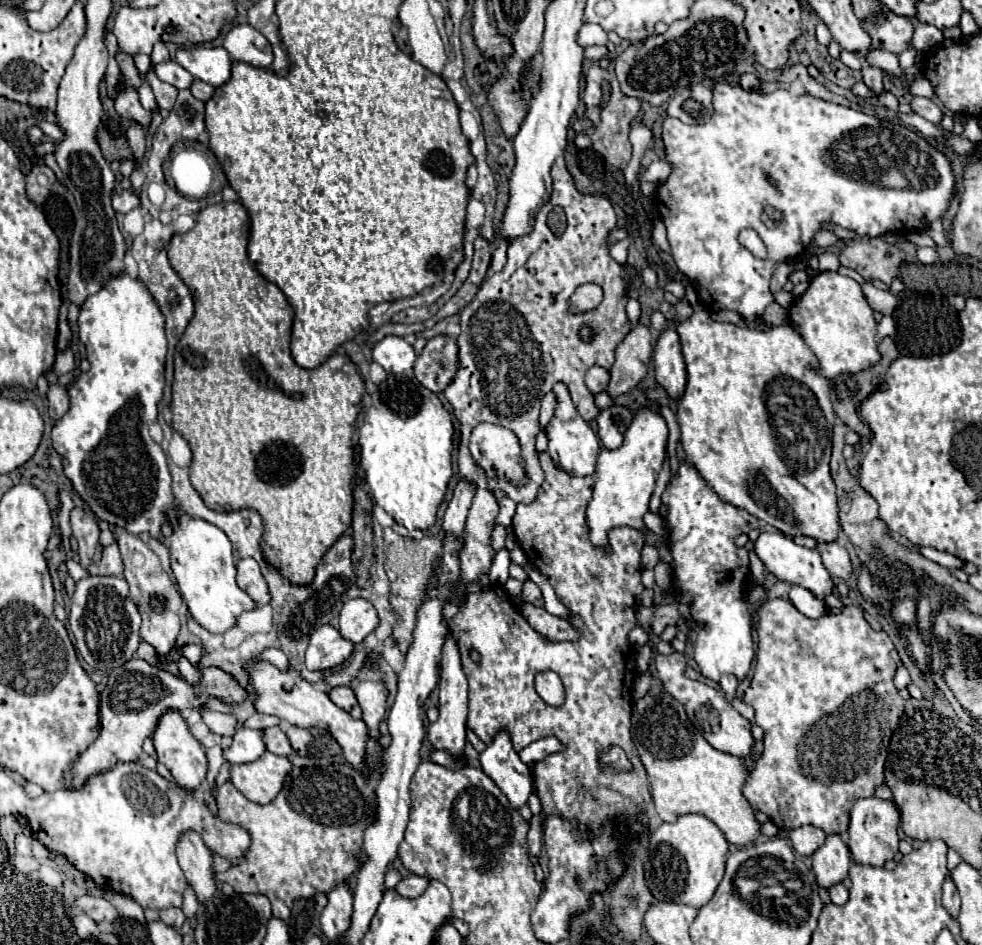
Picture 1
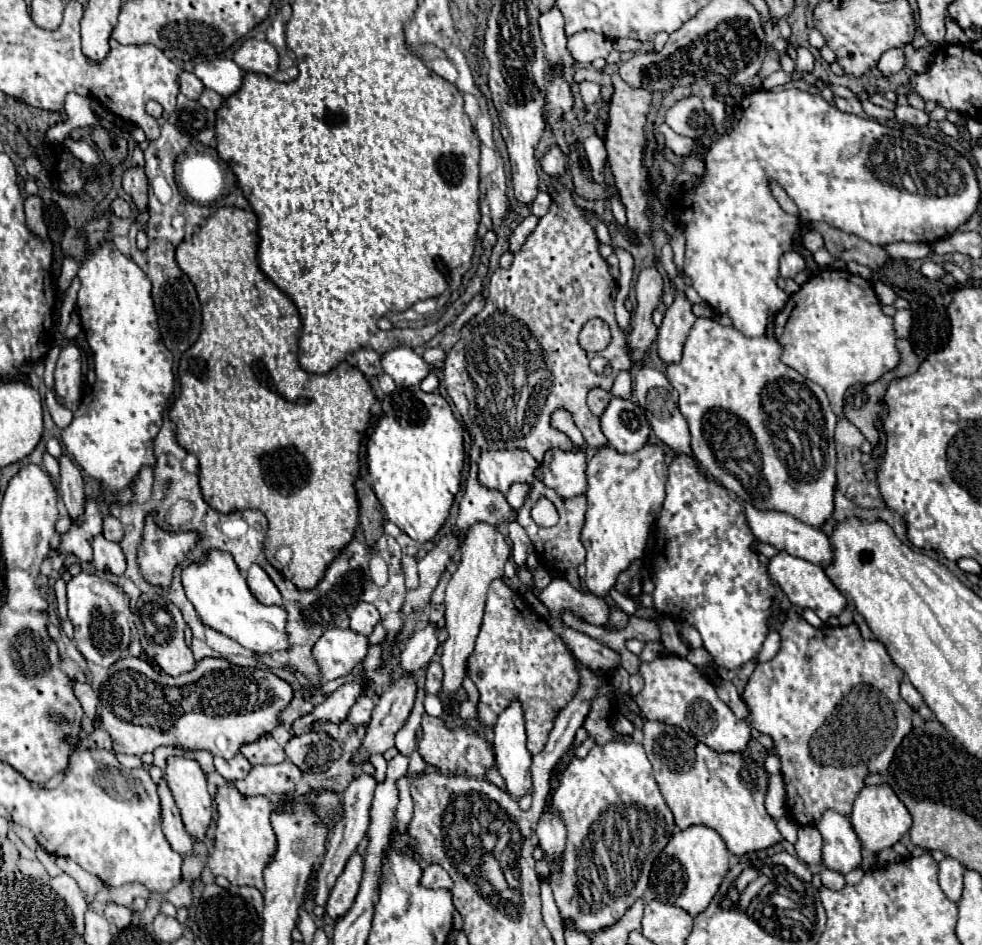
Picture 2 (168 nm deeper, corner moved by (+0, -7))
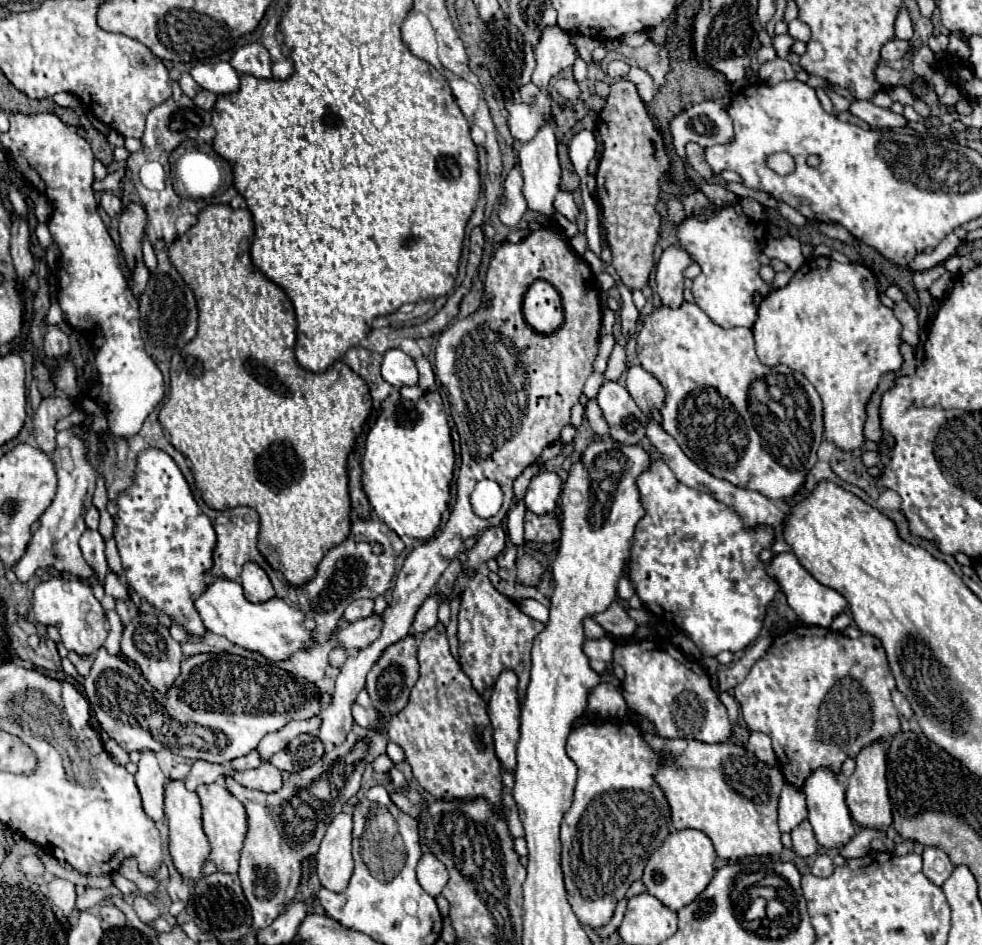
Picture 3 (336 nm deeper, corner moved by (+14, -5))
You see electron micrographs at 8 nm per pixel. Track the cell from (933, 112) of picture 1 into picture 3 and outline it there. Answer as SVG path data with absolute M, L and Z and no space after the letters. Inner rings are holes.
M853 101L849 111L853 115L857 115L859 119L867 121L871 127L905 127L907 119L903 115L893 113L891 109L881 109L877 105L873 105L871 101Z

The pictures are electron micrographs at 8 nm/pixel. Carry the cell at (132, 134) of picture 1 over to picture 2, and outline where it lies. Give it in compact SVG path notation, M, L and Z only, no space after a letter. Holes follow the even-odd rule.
M131 167L123 175L123 189L131 195L133 203L139 211L147 211L147 191L149 183L145 177L145 171L141 167Z

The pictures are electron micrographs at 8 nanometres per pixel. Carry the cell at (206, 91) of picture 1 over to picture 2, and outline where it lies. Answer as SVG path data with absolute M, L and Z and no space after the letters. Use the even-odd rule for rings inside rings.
M205 89L203 95L201 95L201 99L199 99L199 103L201 103L203 107L211 109L211 111L217 111L217 109L221 107L221 103L223 103L223 97L221 97L219 93L211 91L211 89Z

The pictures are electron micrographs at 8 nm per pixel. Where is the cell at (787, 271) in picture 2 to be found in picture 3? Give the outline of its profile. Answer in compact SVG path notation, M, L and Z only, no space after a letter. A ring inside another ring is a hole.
M789 235L783 239L767 239L763 253L769 259L779 259L787 263L791 271L797 271L805 263L805 257L801 253L801 243Z

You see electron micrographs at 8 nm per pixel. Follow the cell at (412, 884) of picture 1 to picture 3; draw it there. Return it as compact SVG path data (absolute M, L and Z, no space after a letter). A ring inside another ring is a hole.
M425 853L419 863L417 863L417 879L419 885L431 895L431 897L439 897L443 887L449 881L449 875L445 871L445 865L431 853Z

